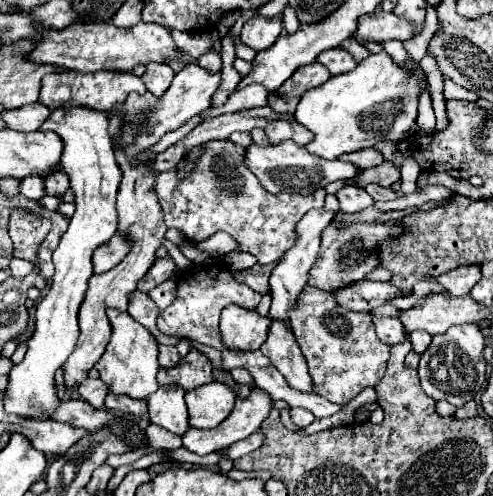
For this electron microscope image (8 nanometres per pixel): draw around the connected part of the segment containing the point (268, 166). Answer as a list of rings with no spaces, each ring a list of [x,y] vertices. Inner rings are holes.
[[[288,141],[288,143],[280,143],[280,145],[270,145],[270,147],[258,147],[258,145],[250,145],[246,149],[246,165],[254,171],[254,175],[260,179],[262,187],[270,193],[280,193],[280,191],[288,191],[288,193],[300,193],[300,195],[310,195],[316,189],[326,187],[332,181],[338,179],[354,179],[362,173],[360,167],[356,167],[354,163],[346,163],[346,161],[326,161],[320,159],[318,155],[308,153],[304,147]]]

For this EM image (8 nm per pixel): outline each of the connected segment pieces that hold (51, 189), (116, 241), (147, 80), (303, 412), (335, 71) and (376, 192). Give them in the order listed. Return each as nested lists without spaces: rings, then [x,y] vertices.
[[[58,171],[58,173],[52,173],[48,175],[46,179],[46,193],[48,195],[64,195],[70,187],[70,181],[68,181],[68,175],[64,171]]]
[[[114,233],[114,237],[100,245],[96,251],[94,251],[94,271],[96,273],[104,273],[108,269],[112,269],[116,263],[120,263],[120,259],[124,259],[124,255],[130,251],[132,247],[132,241],[126,239],[124,235],[120,233]]]
[[[150,63],[146,67],[146,73],[142,75],[142,81],[144,81],[146,89],[154,97],[162,97],[166,93],[166,89],[170,87],[172,79],[174,79],[174,71],[166,63]]]
[[[292,407],[292,409],[290,409],[290,417],[292,417],[292,421],[294,421],[298,427],[308,427],[308,425],[316,419],[308,409],[302,409],[302,407]]]
[[[340,47],[320,53],[318,63],[328,67],[328,71],[332,75],[342,75],[342,73],[348,73],[348,71],[352,71],[356,67],[356,59],[348,51],[344,51]]]
[[[366,185],[364,189],[370,193],[370,197],[374,201],[390,201],[390,199],[396,199],[396,193],[392,189],[384,189],[380,185]]]

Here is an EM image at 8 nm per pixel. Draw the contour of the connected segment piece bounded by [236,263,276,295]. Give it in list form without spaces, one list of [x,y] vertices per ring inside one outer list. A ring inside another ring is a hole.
[[[256,263],[254,267],[238,273],[236,279],[240,279],[242,283],[248,283],[248,287],[252,287],[254,291],[258,291],[260,295],[268,295],[268,293],[270,293],[268,277],[270,277],[270,271],[272,271],[274,267],[276,267],[276,263],[270,263],[270,265],[260,265],[260,263]]]

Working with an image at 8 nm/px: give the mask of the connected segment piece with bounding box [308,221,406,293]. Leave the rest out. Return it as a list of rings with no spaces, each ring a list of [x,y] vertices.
[[[330,223],[324,229],[322,245],[318,251],[318,259],[310,269],[308,285],[318,287],[322,291],[334,293],[356,281],[364,281],[380,265],[380,245],[384,241],[394,241],[404,235],[406,227],[398,223],[352,223],[348,227],[336,227]]]

